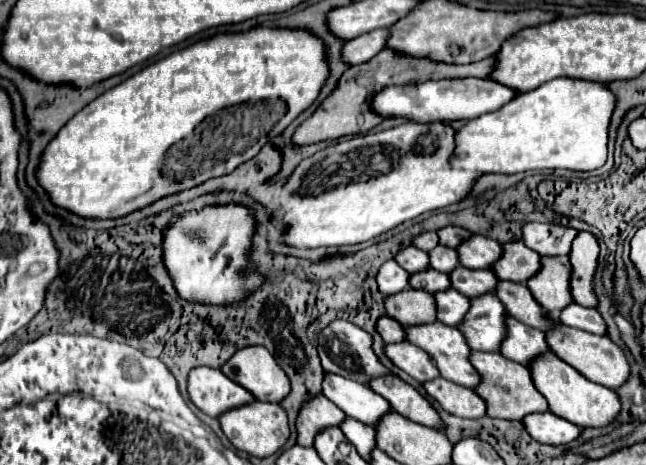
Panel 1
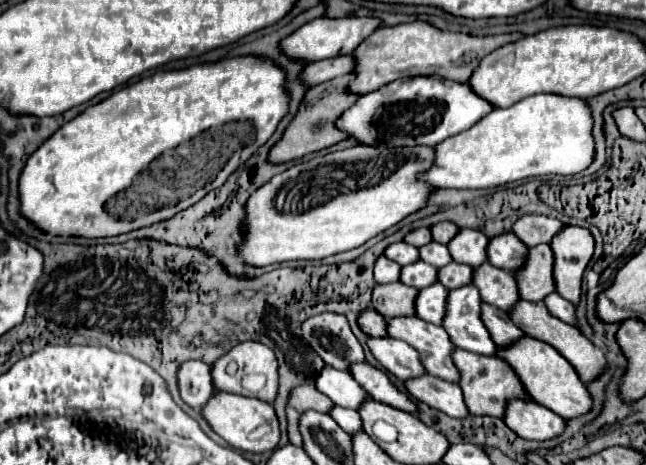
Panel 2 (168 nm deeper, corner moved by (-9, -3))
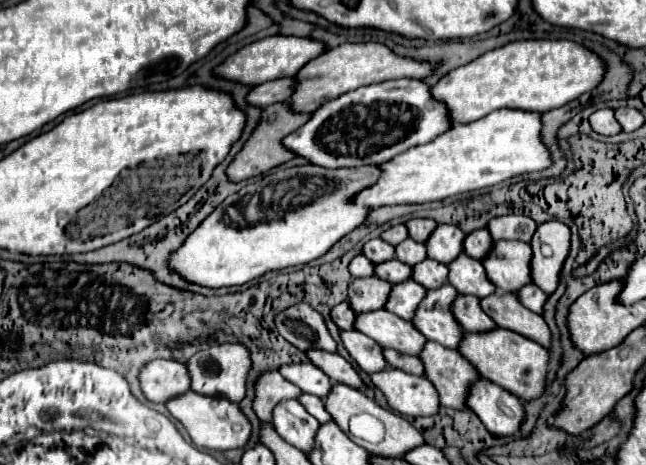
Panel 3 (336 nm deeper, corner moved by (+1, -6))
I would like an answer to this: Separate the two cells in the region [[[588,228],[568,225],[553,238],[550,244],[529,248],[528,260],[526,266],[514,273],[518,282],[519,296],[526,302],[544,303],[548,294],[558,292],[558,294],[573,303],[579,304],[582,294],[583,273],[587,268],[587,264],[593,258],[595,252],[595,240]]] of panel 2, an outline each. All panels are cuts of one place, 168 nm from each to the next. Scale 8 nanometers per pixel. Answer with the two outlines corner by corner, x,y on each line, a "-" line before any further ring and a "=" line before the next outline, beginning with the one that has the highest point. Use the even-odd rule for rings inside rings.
568,225
550,243
555,254
554,277
558,294
579,304
583,273
595,252
595,240
588,228
=
550,244
529,248
526,266
514,273
522,300
544,303
548,294
556,292
554,265
555,254

